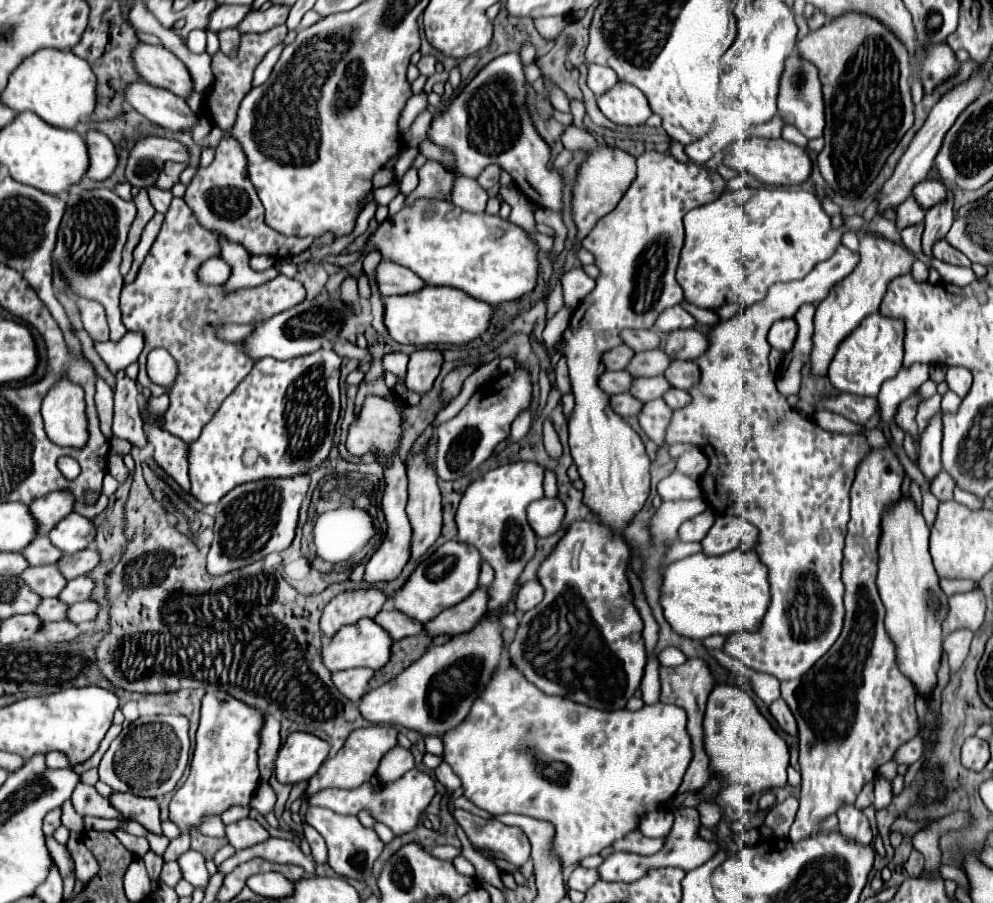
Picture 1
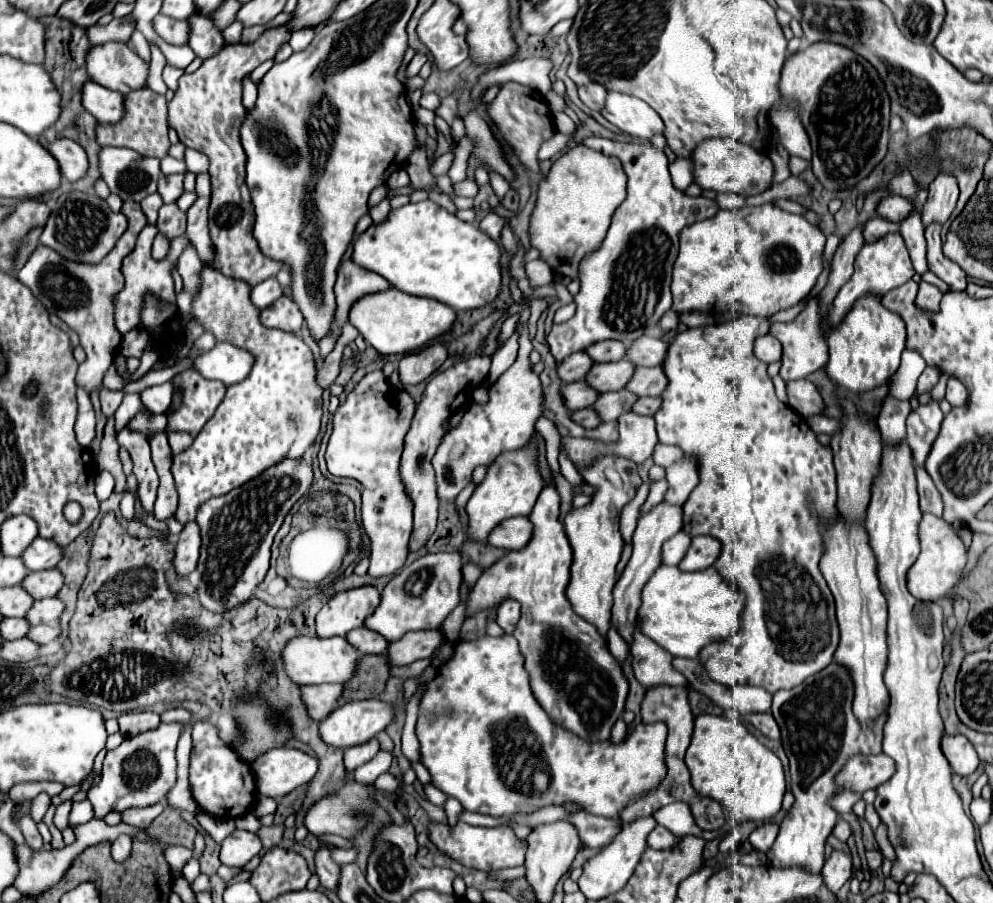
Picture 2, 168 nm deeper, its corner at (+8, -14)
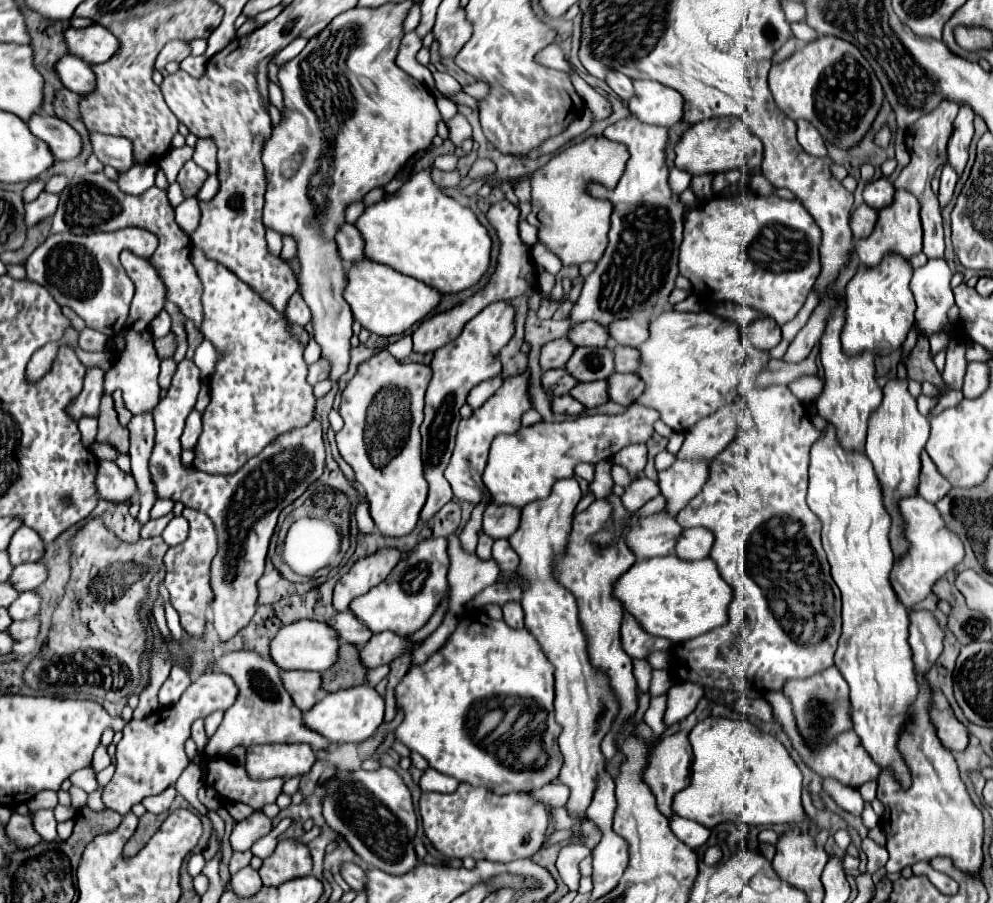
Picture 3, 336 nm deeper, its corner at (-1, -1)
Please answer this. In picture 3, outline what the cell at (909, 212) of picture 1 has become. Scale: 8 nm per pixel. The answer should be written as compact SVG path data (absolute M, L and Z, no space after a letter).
M861 204L859 208L855 208L851 212L851 232L853 232L853 238L859 240L859 238L865 238L867 234L871 234L871 230L875 228L875 222L877 222L877 212L867 206L867 204Z

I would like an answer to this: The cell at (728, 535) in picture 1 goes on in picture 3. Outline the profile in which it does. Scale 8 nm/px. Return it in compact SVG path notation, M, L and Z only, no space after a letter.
M705 528L683 530L675 546L675 554L681 560L703 560L709 556L713 542L715 542L715 536L711 536L711 530L705 530Z

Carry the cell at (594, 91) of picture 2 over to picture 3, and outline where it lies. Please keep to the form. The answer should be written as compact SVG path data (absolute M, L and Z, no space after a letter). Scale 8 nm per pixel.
M609 70L609 74L607 74L607 84L609 84L611 90L613 90L619 98L623 98L623 100L629 100L631 94L633 94L633 80L631 80L629 76L617 72L617 70Z

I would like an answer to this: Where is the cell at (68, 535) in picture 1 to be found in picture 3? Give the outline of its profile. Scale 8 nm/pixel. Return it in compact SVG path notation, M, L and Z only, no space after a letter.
M21 526L11 536L11 542L7 546L7 554L13 566L23 564L23 562L37 562L43 556L43 552L45 552L45 544L41 536L27 526Z

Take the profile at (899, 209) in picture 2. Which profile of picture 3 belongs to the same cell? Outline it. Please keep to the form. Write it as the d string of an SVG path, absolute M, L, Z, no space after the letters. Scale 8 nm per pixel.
M887 178L867 182L863 190L863 200L875 210L881 210L893 202L893 184Z

